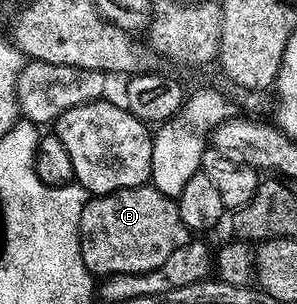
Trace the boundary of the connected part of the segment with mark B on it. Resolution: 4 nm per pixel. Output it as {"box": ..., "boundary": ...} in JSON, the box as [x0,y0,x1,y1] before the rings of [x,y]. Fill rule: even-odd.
{"box":[79,185,191,277],"boundary":[[[144,185],[88,198],[79,222],[79,240],[86,267],[93,275],[106,277],[119,275],[121,272],[151,272],[174,250],[189,243],[191,232],[181,217],[178,202],[174,198],[164,195],[152,185]]]}

